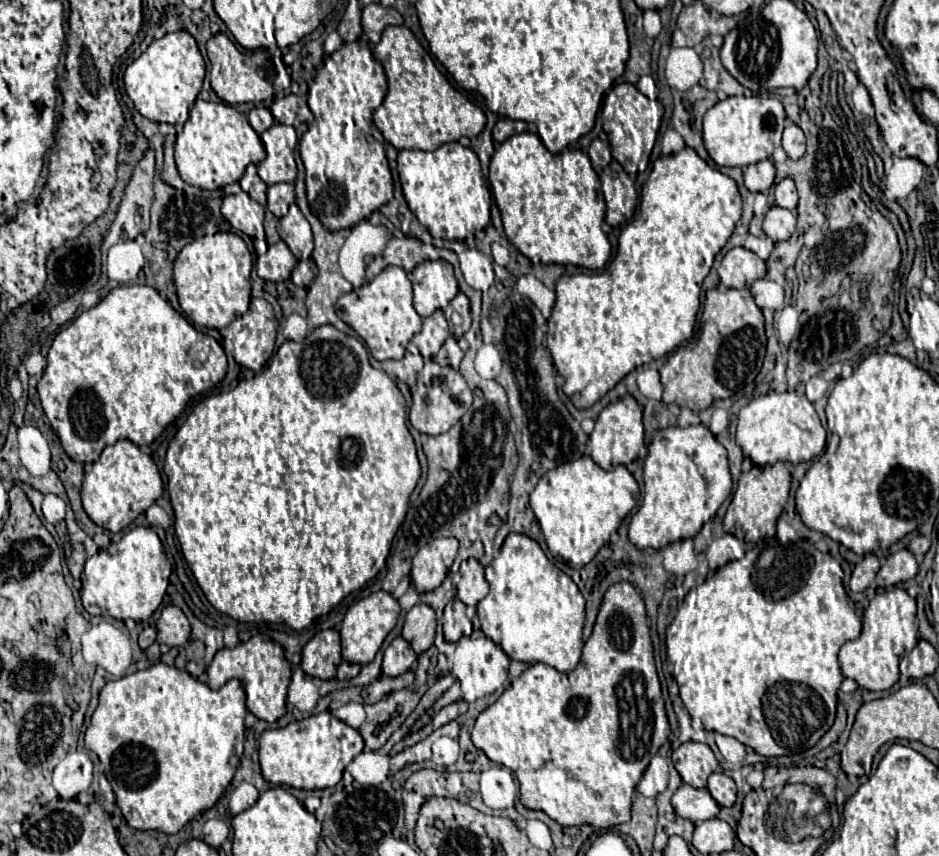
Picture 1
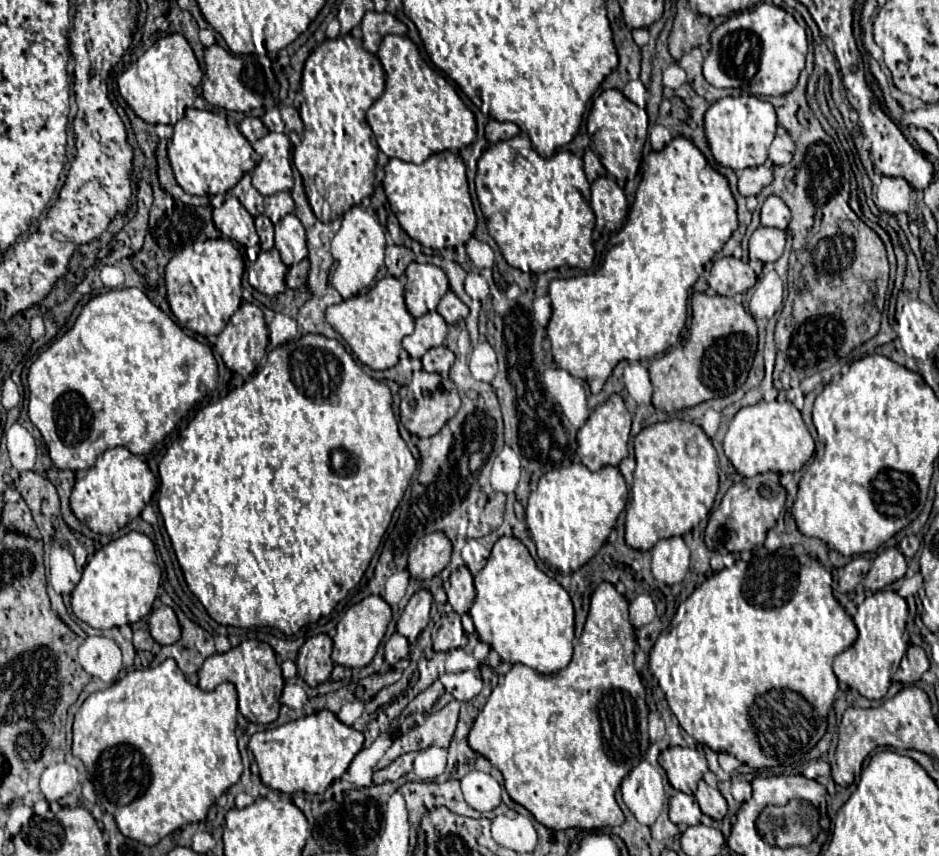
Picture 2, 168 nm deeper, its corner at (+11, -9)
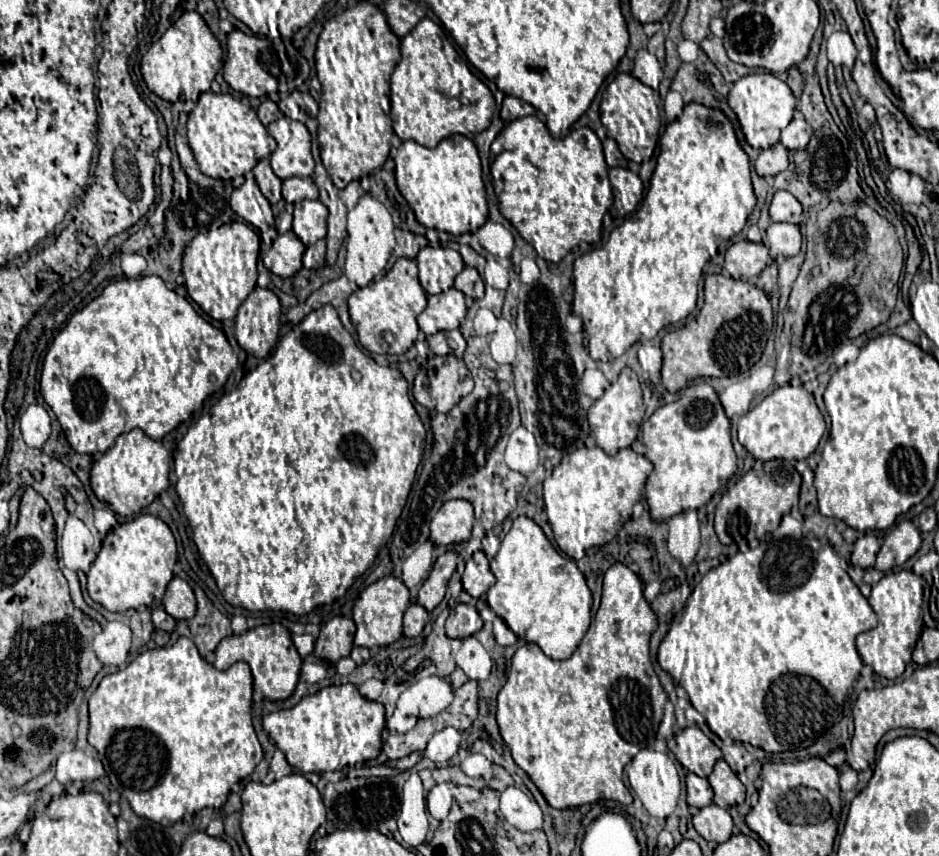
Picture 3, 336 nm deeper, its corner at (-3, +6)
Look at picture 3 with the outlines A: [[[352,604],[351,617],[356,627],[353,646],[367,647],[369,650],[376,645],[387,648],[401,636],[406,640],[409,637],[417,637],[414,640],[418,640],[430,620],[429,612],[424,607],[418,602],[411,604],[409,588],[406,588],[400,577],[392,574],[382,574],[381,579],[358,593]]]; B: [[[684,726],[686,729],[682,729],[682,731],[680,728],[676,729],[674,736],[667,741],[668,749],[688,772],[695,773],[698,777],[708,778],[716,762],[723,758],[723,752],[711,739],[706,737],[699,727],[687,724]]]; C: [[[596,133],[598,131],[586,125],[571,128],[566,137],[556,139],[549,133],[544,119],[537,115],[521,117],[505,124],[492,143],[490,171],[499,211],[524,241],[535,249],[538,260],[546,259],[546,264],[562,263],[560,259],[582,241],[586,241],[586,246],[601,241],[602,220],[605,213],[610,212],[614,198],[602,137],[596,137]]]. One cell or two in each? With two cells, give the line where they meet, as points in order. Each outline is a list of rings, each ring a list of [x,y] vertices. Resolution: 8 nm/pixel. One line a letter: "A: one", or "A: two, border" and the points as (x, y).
A: two, border (410, 603), (402, 615), (403, 635)
B: one
C: one

